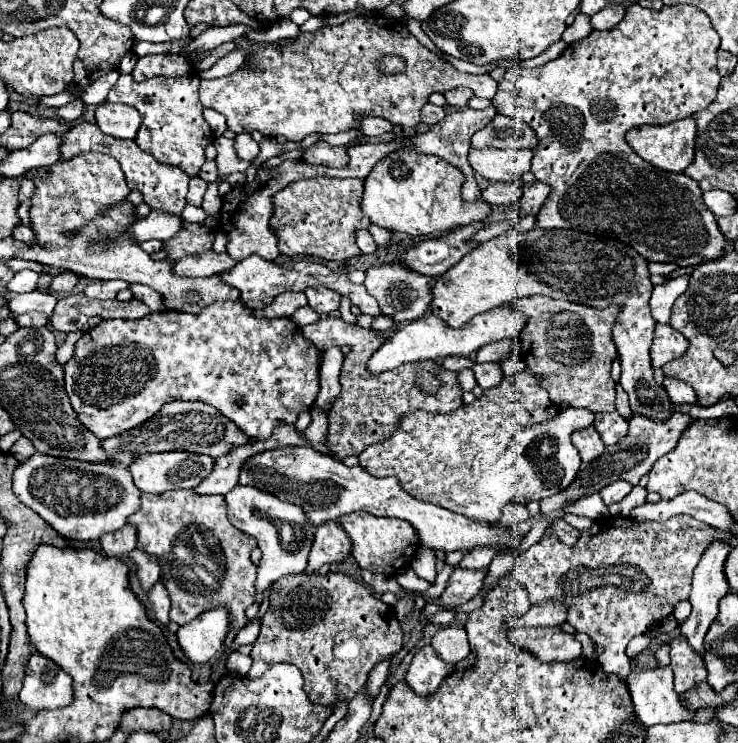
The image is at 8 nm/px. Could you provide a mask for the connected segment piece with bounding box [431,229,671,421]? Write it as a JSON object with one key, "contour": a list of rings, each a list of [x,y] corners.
{"contour":[[[509,229],[495,239],[481,243],[443,273],[433,287],[431,307],[447,325],[461,327],[487,309],[529,295],[565,299],[595,309],[617,305],[619,315],[611,329],[611,337],[621,361],[621,387],[629,395],[633,413],[665,421],[671,417],[671,399],[667,391],[657,385],[649,357],[657,325],[649,309],[651,291],[653,283],[649,281],[647,259],[627,245],[603,241],[597,235],[571,229],[531,229],[527,233]]]}

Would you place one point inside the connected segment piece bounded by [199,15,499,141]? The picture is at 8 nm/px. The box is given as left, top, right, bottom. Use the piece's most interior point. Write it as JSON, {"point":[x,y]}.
{"point":[322,82]}

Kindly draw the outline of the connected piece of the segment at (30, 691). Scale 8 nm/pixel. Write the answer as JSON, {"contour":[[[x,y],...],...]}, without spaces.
{"contour":[[[33,653],[19,699],[33,711],[49,711],[67,707],[73,701],[73,679],[51,659]]]}

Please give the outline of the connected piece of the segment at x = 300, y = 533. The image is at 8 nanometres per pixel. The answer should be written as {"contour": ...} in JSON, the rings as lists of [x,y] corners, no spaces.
{"contour":[[[237,485],[227,495],[227,517],[229,521],[243,533],[249,533],[257,539],[257,547],[263,551],[265,559],[275,561],[275,569],[259,569],[257,571],[257,603],[263,601],[263,591],[269,587],[269,583],[277,581],[283,575],[291,573],[303,573],[309,557],[309,549],[313,543],[313,525],[305,519],[301,507],[285,503],[277,499],[275,495],[263,493],[255,487]]]}

